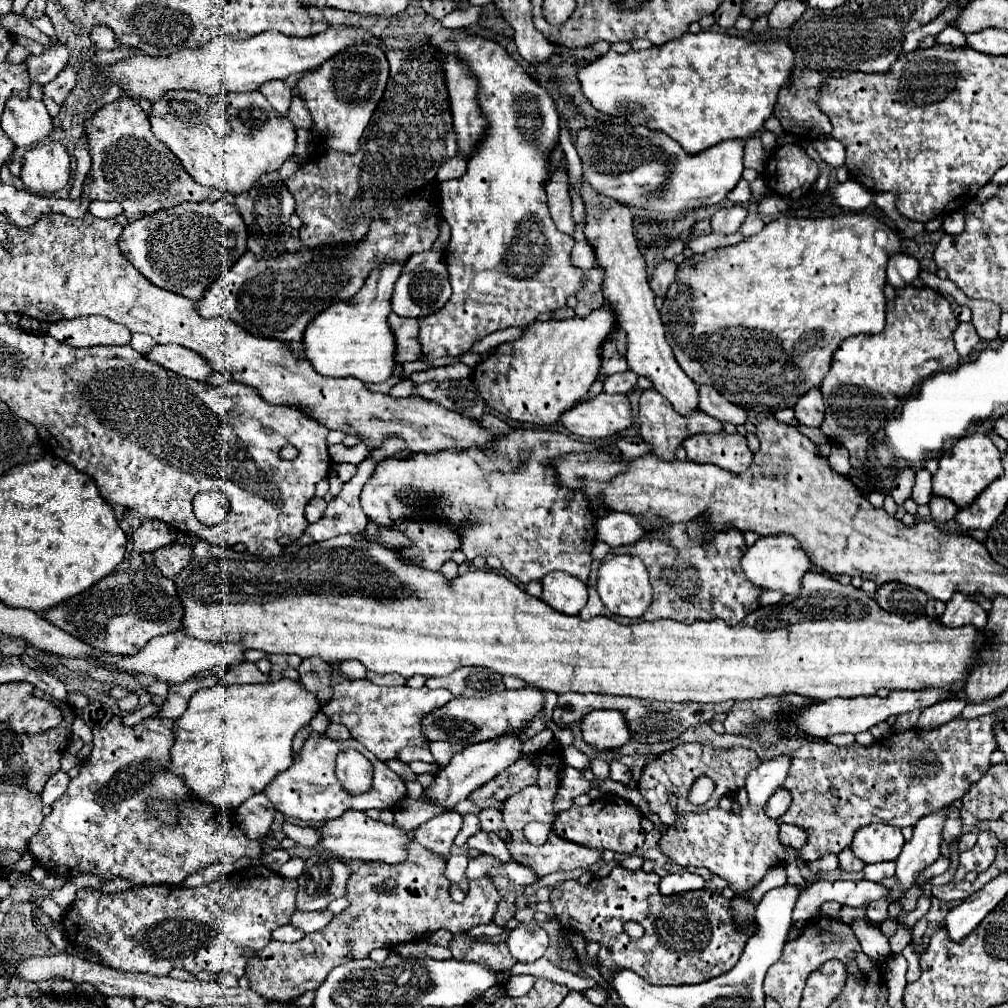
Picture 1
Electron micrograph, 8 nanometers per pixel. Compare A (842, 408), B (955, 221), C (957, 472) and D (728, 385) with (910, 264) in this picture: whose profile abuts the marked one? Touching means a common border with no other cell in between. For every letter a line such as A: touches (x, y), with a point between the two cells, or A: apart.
A: touches (904, 287)
B: apart
C: apart
D: touches (887, 264)

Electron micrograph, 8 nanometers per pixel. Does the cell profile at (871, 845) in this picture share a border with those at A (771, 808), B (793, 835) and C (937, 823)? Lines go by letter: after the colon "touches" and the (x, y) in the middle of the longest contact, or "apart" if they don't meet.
A: apart
B: apart
C: touches (900, 851)

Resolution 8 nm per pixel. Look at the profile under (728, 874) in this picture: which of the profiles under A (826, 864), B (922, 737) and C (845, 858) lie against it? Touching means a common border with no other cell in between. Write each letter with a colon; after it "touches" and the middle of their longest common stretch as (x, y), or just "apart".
A: apart
B: touches (788, 770)
C: apart

